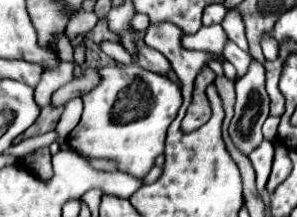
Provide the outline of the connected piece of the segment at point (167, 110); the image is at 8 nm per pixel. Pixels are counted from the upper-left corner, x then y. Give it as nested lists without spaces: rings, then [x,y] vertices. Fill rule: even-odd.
[[[132,63],[126,67],[100,69],[100,85],[96,85],[82,99],[84,99],[84,113],[80,123],[72,129],[72,133],[66,139],[68,147],[74,151],[80,151],[84,157],[90,157],[90,159],[114,161],[120,171],[130,173],[134,177],[146,177],[148,171],[154,167],[156,157],[164,151],[166,129],[174,121],[182,105],[180,87],[174,81],[170,81],[166,75],[146,71],[138,63]]]

